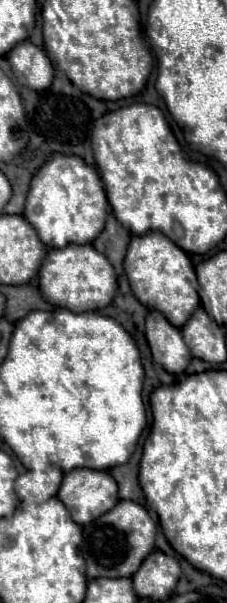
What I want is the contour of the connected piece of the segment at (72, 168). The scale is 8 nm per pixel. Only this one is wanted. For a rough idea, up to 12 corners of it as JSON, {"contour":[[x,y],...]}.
{"contour":[[57,153],[23,215],[47,247],[93,243],[107,217],[95,167]]}

